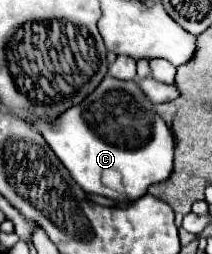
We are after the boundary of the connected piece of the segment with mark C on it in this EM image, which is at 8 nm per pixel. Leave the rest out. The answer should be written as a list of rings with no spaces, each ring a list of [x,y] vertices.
[[[104,77],[94,93],[60,115],[56,127],[44,121],[36,125],[60,163],[86,193],[102,195],[116,203],[132,203],[146,195],[150,185],[166,181],[172,173],[172,131],[156,117],[152,103],[140,93],[134,81]]]

